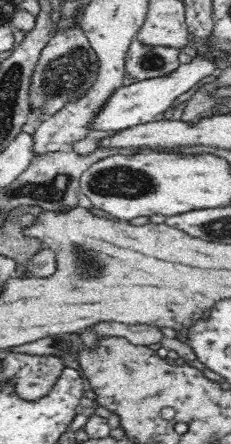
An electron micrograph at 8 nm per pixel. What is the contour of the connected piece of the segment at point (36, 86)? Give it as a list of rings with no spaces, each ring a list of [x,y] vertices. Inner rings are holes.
[[[79,25],[64,31],[55,31],[41,49],[39,60],[32,72],[29,89],[30,108],[40,108],[45,114],[53,116],[65,104],[77,100],[77,96],[83,96],[91,88],[97,72],[99,59]]]

